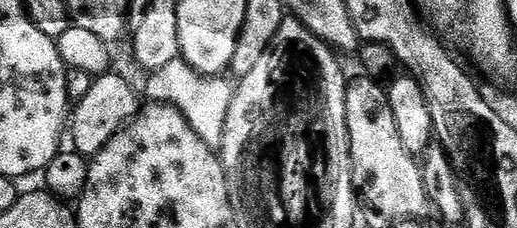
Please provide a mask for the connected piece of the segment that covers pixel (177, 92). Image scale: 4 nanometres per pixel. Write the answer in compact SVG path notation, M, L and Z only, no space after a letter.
M180 57L147 76L144 87L151 104L162 103L181 112L189 127L208 148L217 148L223 135L226 113L234 97L235 84L223 76L201 76Z

